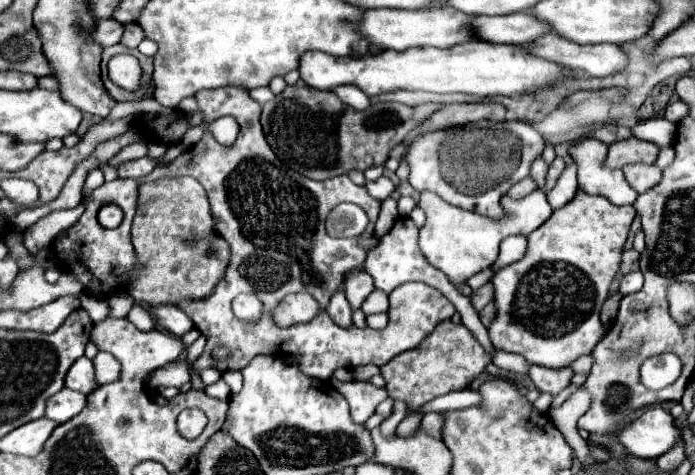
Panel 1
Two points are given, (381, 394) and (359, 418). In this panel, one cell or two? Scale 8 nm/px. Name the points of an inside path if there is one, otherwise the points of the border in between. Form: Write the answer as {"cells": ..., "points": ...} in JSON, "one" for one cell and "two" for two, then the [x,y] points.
{"cells":"one","points":[[368,405]]}

